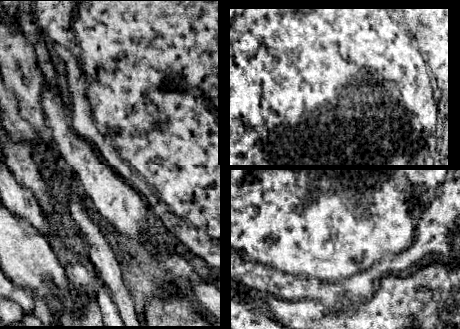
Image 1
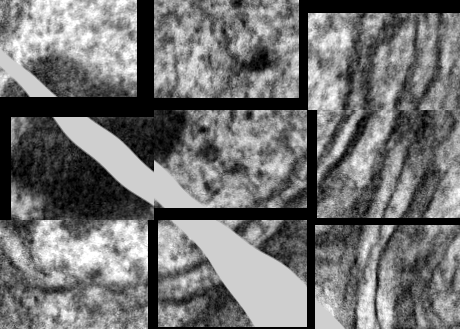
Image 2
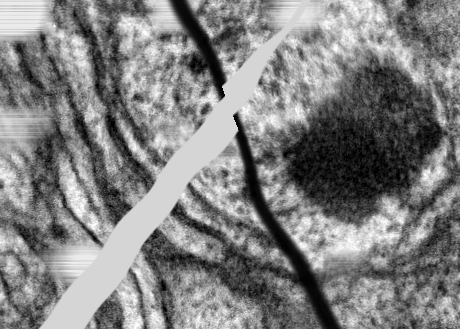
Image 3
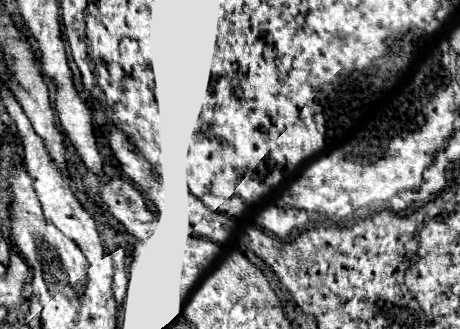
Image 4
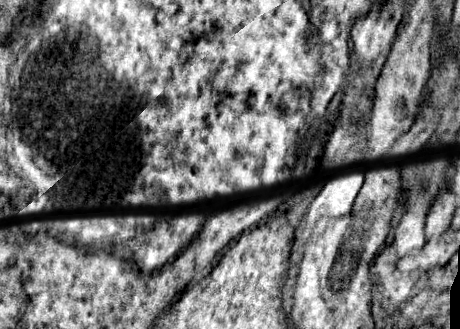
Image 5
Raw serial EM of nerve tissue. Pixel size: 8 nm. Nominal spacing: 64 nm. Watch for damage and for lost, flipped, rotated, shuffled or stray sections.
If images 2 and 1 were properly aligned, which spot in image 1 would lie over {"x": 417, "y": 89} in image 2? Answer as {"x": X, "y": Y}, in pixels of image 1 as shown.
{"x": 26, "y": 105}

